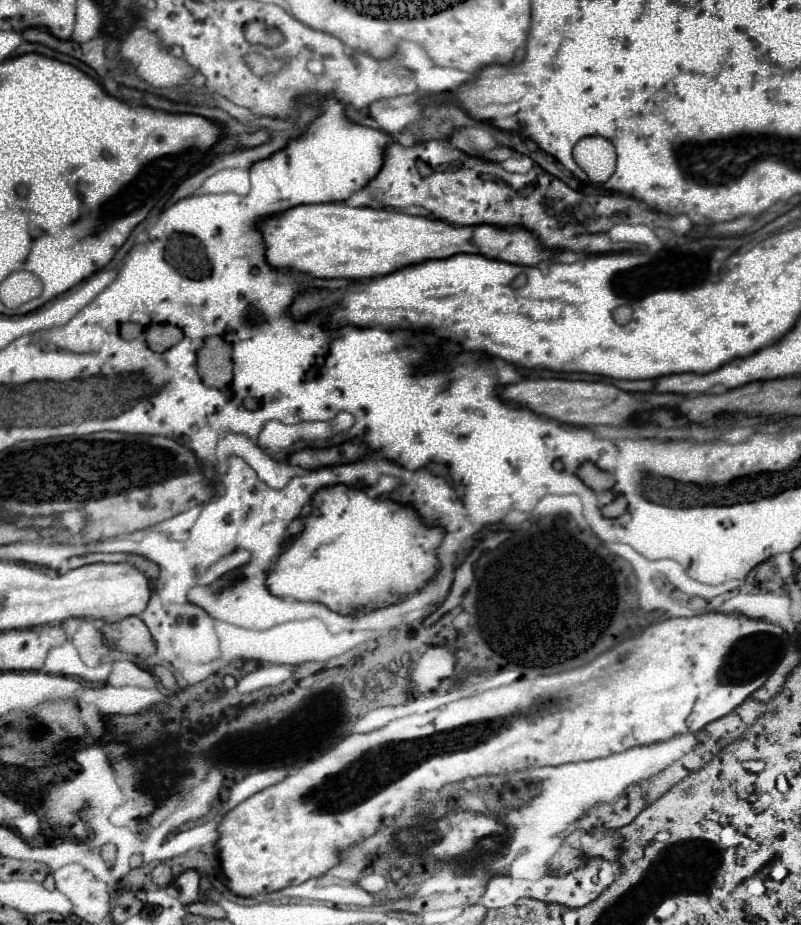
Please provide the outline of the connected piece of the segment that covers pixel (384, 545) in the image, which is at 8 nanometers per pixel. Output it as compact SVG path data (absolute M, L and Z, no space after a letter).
M345 485L319 489L313 495L313 507L319 515L315 515L315 519L307 519L303 531L291 541L289 549L279 555L267 575L267 587L273 595L283 599L317 601L333 611L351 611L355 605L371 609L383 607L387 599L399 599L399 595L419 591L439 571L435 555L435 547L441 543L439 531L423 527L411 507L403 507L401 503L385 497L371 499L363 489L351 489Z

